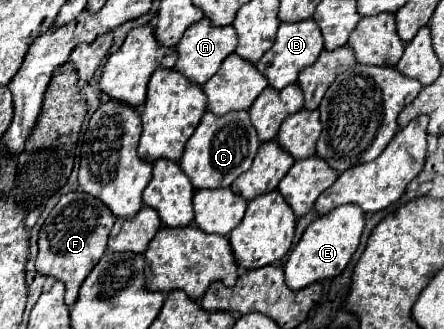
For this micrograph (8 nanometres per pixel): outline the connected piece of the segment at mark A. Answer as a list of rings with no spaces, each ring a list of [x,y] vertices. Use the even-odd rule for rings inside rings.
[[[204,17],[202,21],[198,21],[192,27],[188,27],[186,33],[182,35],[182,39],[178,41],[178,45],[176,45],[178,61],[176,61],[174,69],[178,73],[182,73],[184,77],[192,79],[196,85],[204,85],[220,69],[222,61],[230,53],[234,53],[234,47],[236,47],[234,27],[232,25],[228,25],[228,27],[212,27],[212,23]]]

